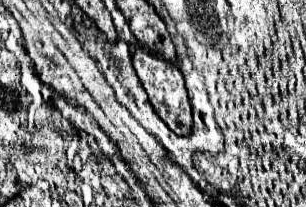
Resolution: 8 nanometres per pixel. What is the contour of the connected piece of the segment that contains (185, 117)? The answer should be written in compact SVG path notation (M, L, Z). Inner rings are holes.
M139 45L131 47L131 57L133 57L133 67L135 67L157 115L177 135L189 135L191 127L193 127L193 113L191 113L191 101L189 101L185 79L183 79L181 71L173 63L167 63L163 57L151 55L151 51L145 51Z

